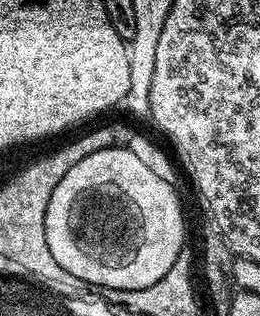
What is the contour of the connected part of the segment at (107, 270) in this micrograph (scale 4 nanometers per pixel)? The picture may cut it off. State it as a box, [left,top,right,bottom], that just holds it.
[45,147,187,290]

